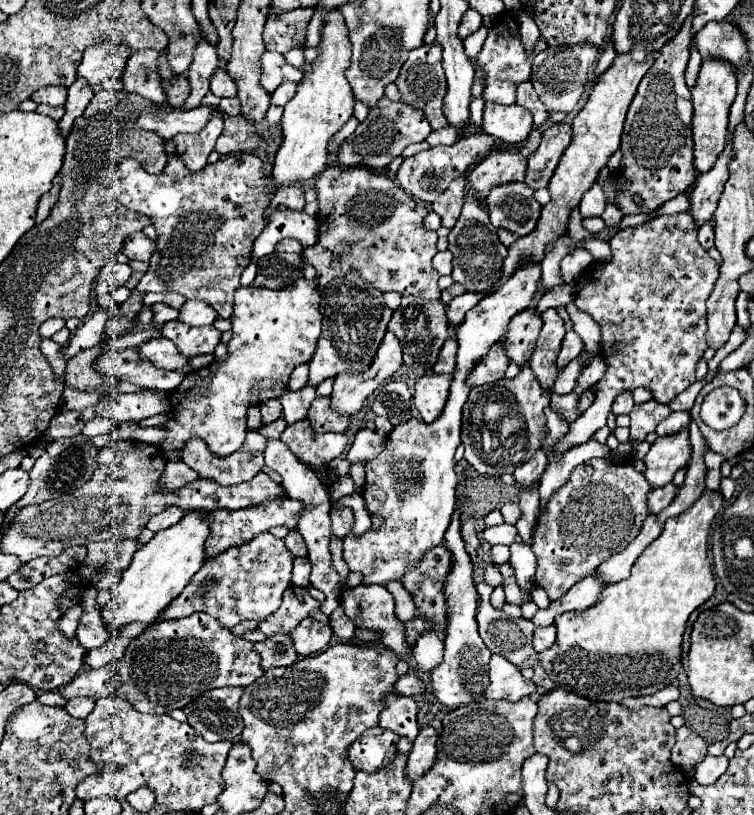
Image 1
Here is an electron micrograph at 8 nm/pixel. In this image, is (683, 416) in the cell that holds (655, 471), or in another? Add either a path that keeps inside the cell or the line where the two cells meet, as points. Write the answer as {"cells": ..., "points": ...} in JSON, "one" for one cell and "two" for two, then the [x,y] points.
{"cells":"two","points":[[659,436],[675,435],[676,433],[680,433],[682,429],[688,427]]}

